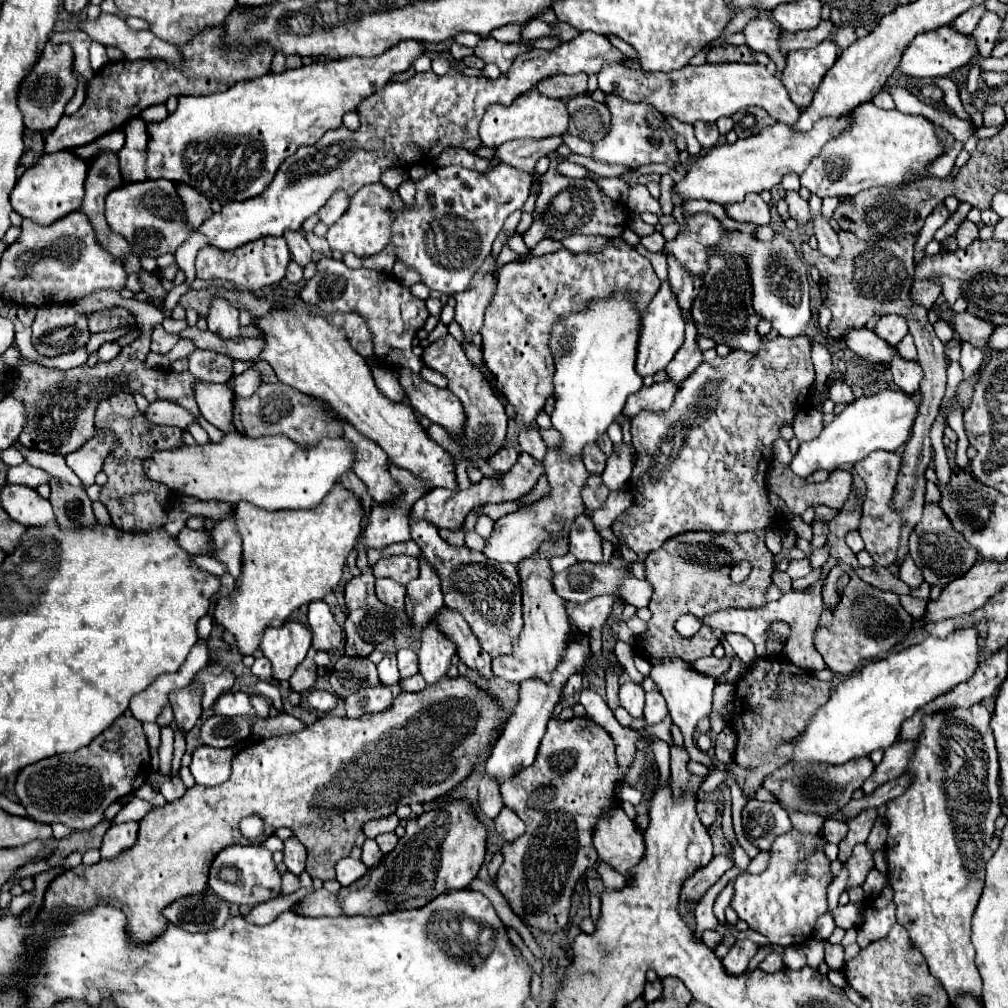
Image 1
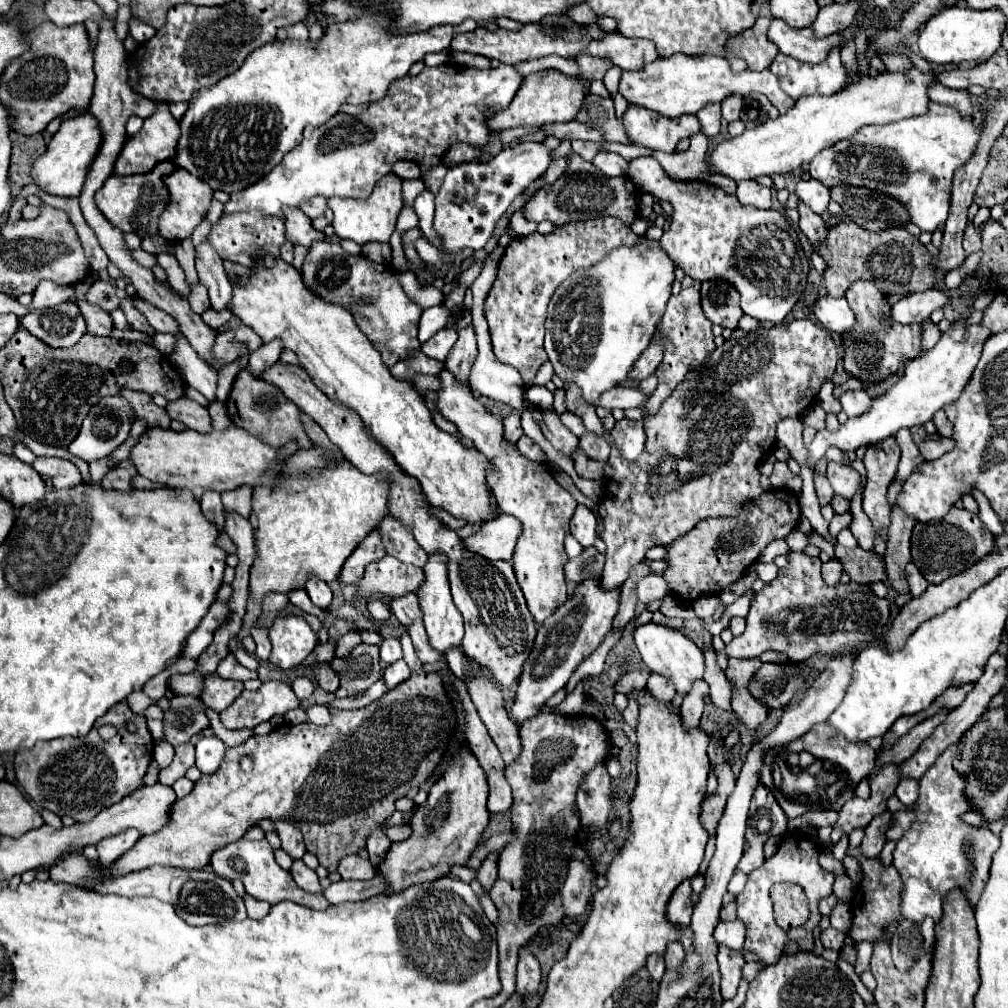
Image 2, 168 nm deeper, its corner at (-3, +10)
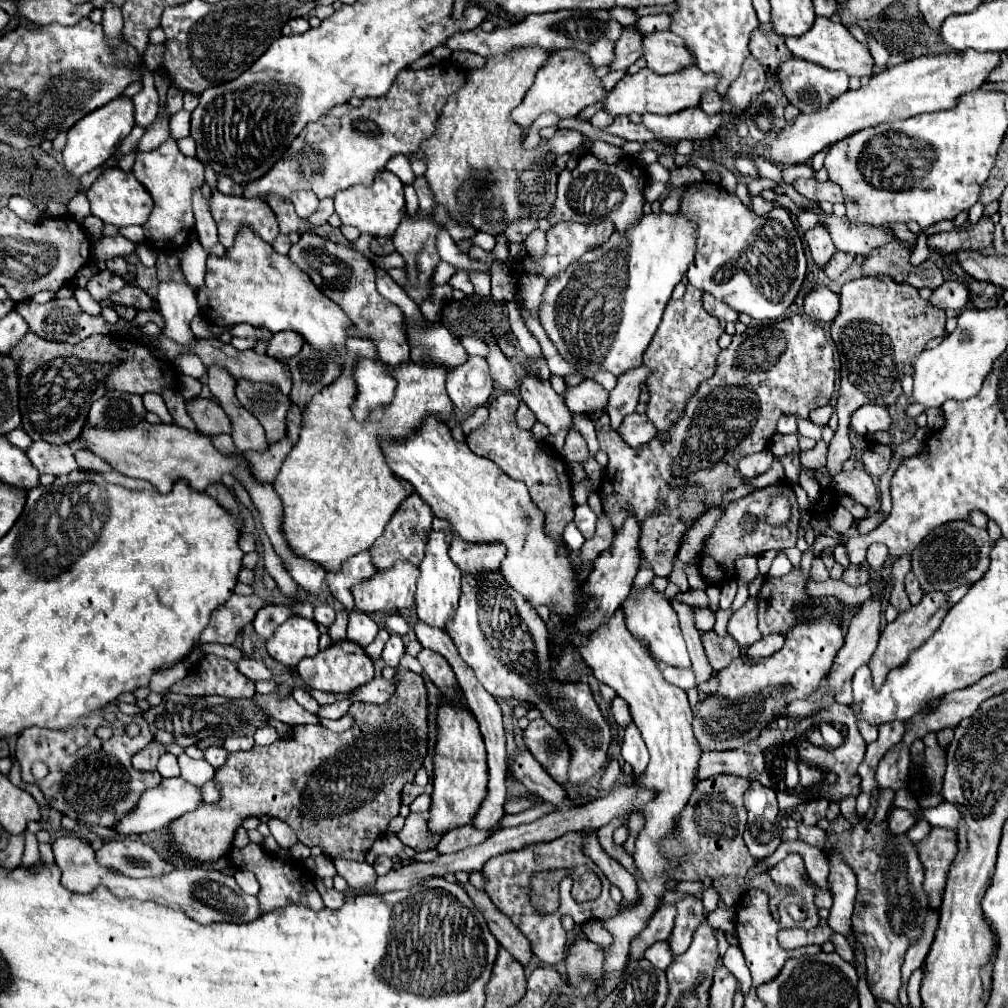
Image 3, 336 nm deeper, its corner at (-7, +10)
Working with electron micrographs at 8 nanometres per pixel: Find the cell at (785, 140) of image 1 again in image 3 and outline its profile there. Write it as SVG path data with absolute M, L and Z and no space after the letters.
M965 50L961 54L947 52L935 56L921 56L903 62L895 68L875 74L871 82L867 82L859 90L847 90L825 110L819 110L815 114L799 114L799 118L793 124L787 124L777 134L777 138L771 142L771 148L765 152L765 156L767 160L779 166L803 164L813 154L835 144L837 140L843 140L863 128L877 126L879 122L903 120L923 112L953 108L963 94L981 88L981 84L987 82L989 74L999 64L1001 64L999 52L975 52L975 50Z

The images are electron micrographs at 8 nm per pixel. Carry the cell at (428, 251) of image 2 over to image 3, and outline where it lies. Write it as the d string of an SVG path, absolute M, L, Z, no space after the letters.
M441 262L441 264L437 266L437 272L435 272L435 276L433 276L433 282L435 282L435 284L447 284L455 272L457 272L457 270L455 270L451 264Z

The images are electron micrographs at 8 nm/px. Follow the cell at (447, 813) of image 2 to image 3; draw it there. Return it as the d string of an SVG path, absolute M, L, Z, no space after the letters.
M441 696L437 708L437 744L433 756L433 802L431 802L431 832L449 832L463 824L471 824L477 808L487 794L487 762L485 744L479 730L479 722L467 706L455 704L451 698Z

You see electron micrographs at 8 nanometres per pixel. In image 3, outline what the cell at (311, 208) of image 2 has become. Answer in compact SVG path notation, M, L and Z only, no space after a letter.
M303 190L301 192L295 192L291 196L291 202L293 202L295 212L297 212L299 218L309 218L317 210L317 206L319 206L319 198L315 194L303 192Z

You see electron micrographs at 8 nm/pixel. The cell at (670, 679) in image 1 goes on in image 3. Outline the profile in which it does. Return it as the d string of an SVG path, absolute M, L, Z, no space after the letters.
M651 584L643 586L637 590L637 594L629 596L621 608L625 612L625 624L631 630L631 634L643 638L649 644L651 656L659 664L667 664L667 666L675 666L675 668L689 668L691 666L687 646L685 646L681 630L679 630L677 618L675 618L675 610L671 610L671 604L663 596L663 592L657 592Z

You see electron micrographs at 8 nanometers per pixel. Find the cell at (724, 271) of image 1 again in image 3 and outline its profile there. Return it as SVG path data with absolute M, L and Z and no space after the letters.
M703 294L701 296L701 302L703 302L703 308L711 314L711 316L717 316L721 322L737 322L737 316L735 310L731 310L725 302L719 302L715 298L711 298L711 294Z

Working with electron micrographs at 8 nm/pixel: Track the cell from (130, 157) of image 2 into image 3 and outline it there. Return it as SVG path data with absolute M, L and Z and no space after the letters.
M169 138L159 148L137 154L131 172L143 186L147 186L147 192L153 198L153 210L147 218L147 224L143 226L147 242L151 242L159 252L181 248L189 240L191 228L195 226L195 218L191 214L191 190L195 186L203 186L203 164L197 158L181 154L177 142Z

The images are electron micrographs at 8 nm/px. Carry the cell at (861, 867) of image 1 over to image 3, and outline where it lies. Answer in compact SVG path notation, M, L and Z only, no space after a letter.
M893 808L891 816L889 816L889 832L891 834L905 834L917 820L919 820L917 814L913 814L909 810Z

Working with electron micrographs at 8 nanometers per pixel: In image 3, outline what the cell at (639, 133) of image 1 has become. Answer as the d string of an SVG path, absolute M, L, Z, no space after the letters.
M699 106L681 110L679 114L643 114L643 124L659 138L679 140L707 140L721 126L721 114L707 116Z

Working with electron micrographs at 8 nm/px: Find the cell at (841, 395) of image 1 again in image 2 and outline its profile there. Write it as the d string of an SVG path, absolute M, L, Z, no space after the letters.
M847 390L847 392L843 392L839 396L839 402L841 402L841 406L843 406L843 410L847 412L849 418L863 414L863 410L867 410L867 402L869 400L871 398L869 398L869 394L865 390L859 390L859 392Z

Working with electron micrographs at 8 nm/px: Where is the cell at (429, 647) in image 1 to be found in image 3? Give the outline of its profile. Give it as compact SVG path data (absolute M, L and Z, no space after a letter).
M449 530L431 532L427 538L425 556L419 564L419 580L417 580L417 592L415 592L415 612L421 622L427 622L429 626L443 628L447 624L447 616L455 612L459 594L461 594L461 570L451 562L447 550L453 540L453 534Z

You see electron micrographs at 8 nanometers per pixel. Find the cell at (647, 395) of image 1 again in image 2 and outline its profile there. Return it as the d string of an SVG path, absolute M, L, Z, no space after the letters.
M619 386L615 390L607 390L607 394L603 394L603 398L599 398L599 406L609 408L609 410L613 410L613 408L621 408L621 410L625 410L625 408L641 408L643 410L649 398L651 396L645 394L639 388L623 388L623 386Z

